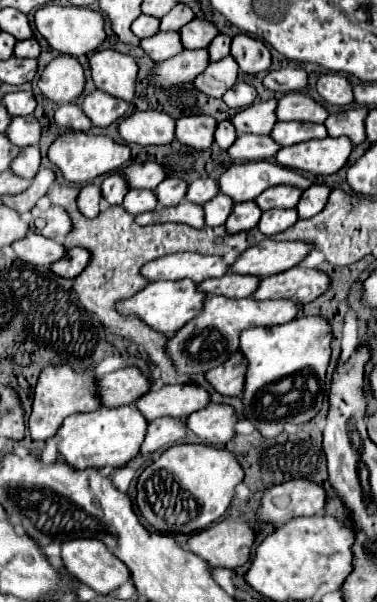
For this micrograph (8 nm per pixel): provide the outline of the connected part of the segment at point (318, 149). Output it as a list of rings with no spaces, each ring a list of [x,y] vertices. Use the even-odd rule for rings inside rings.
[[[325,137],[281,147],[275,159],[279,165],[297,171],[309,171],[315,175],[333,175],[347,163],[351,151],[353,143],[349,143],[349,139]]]

